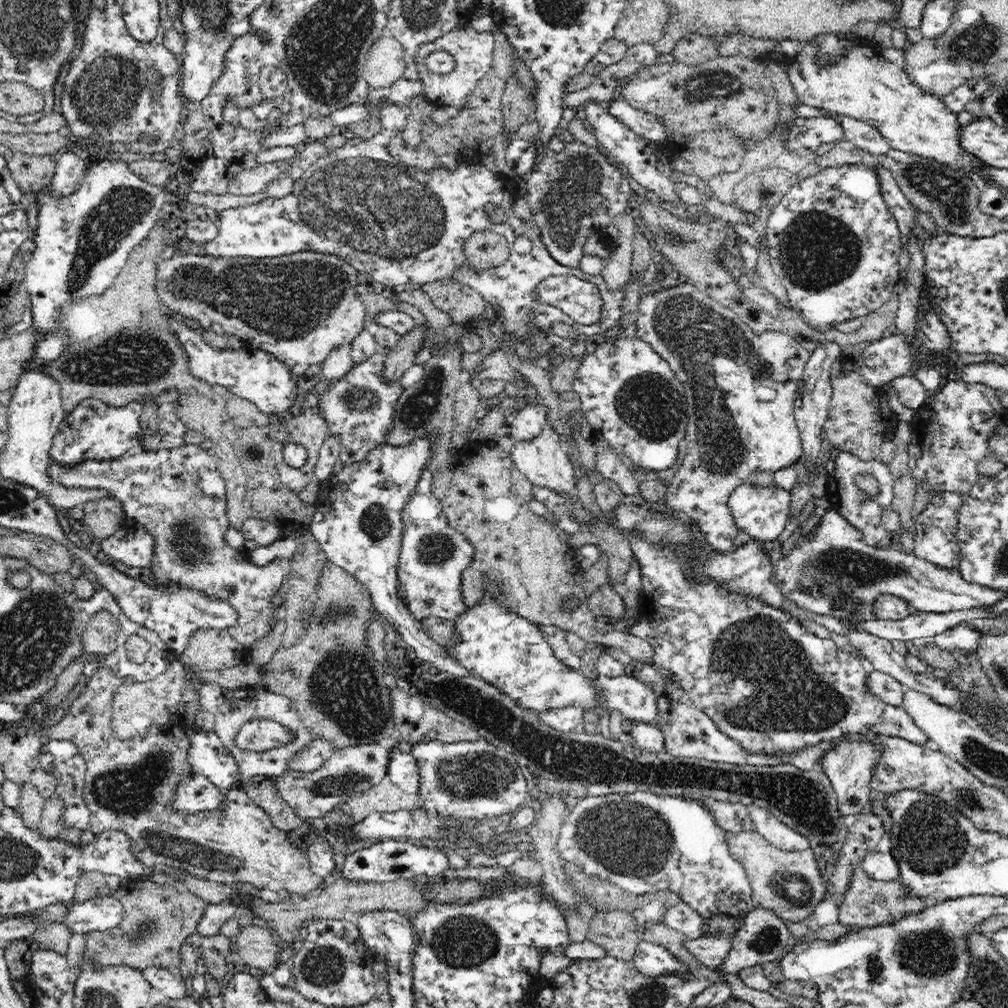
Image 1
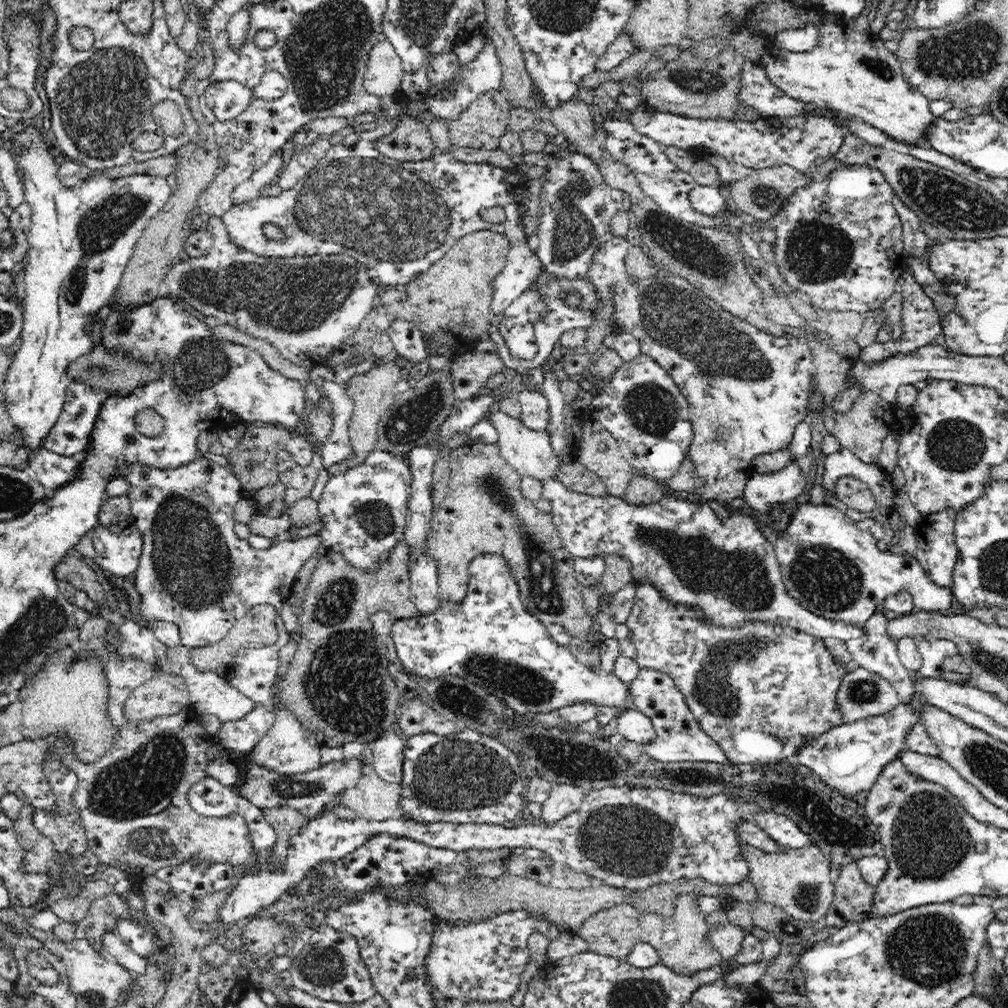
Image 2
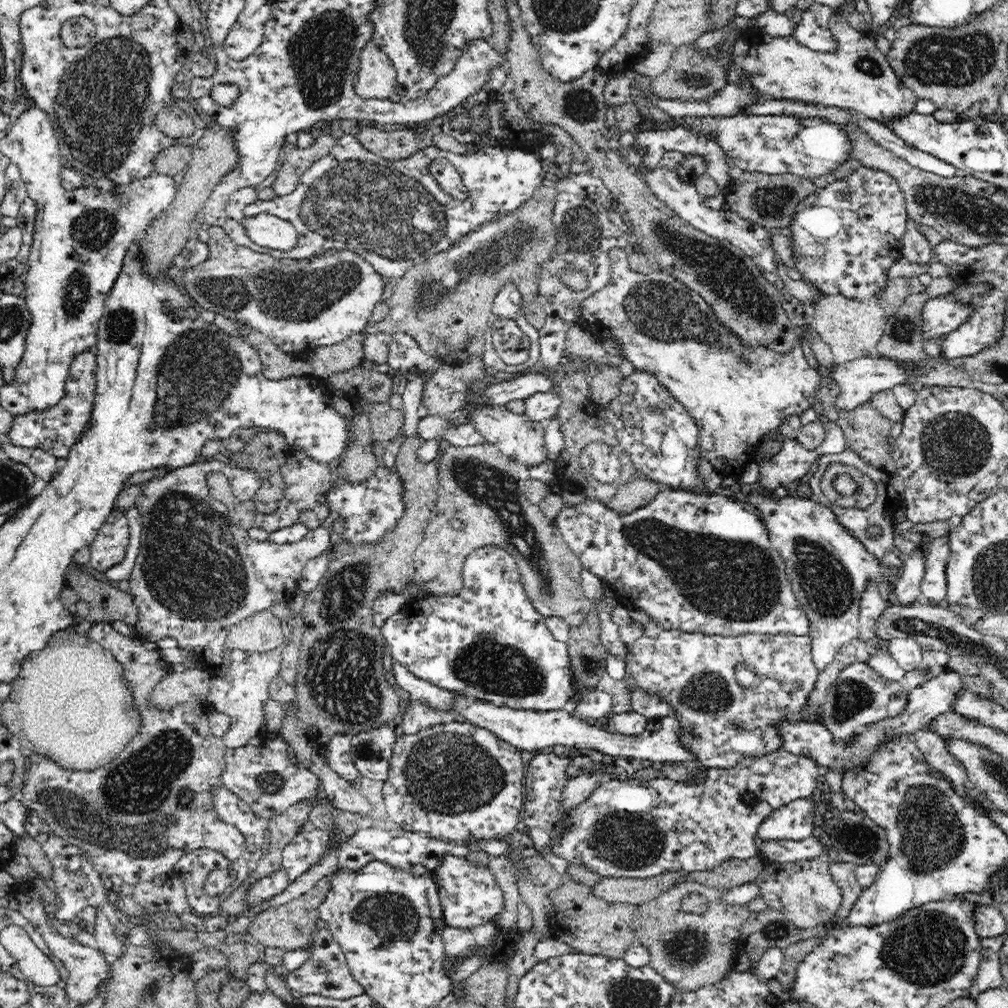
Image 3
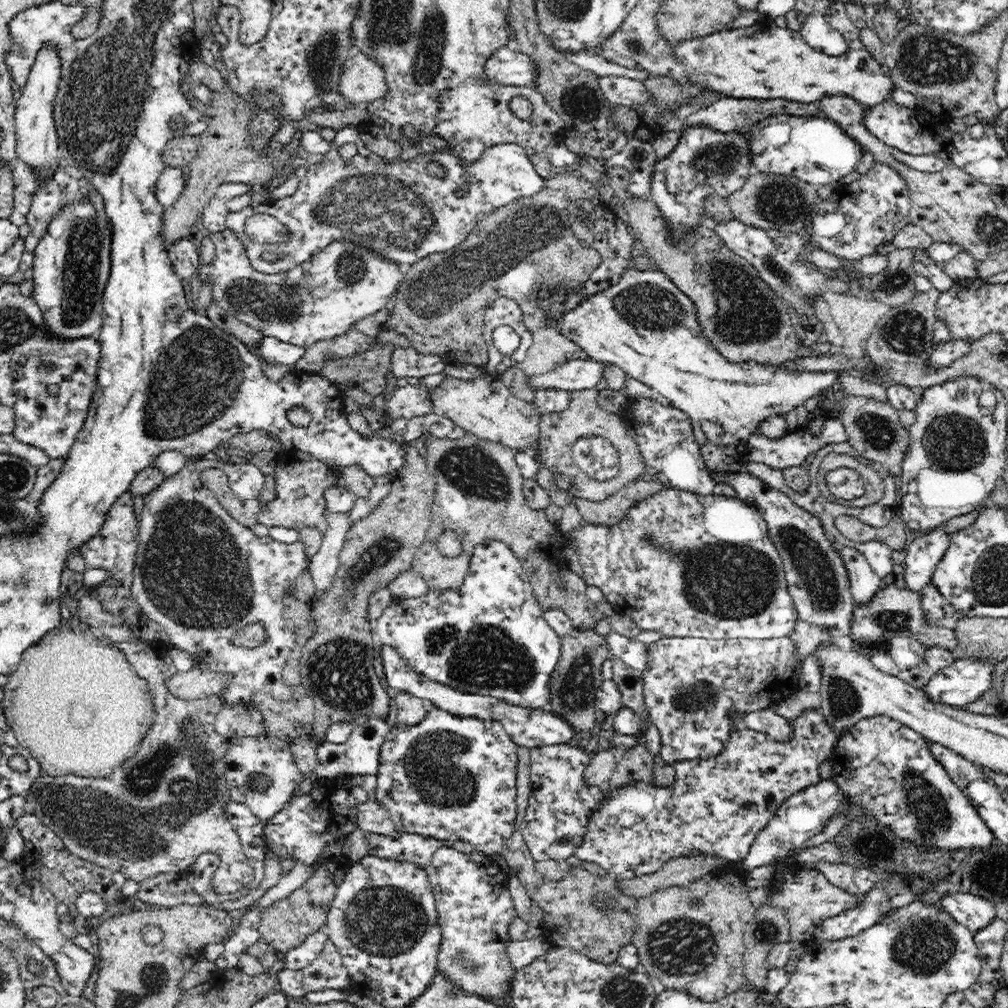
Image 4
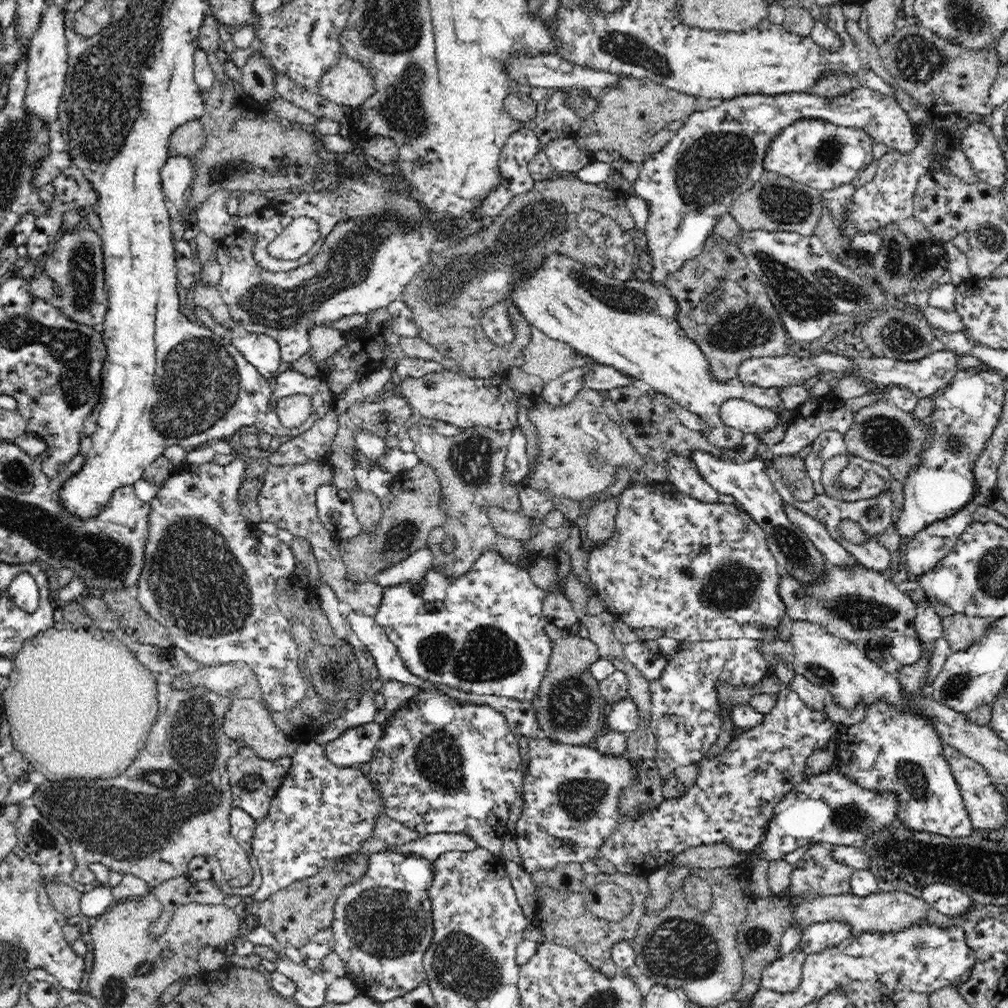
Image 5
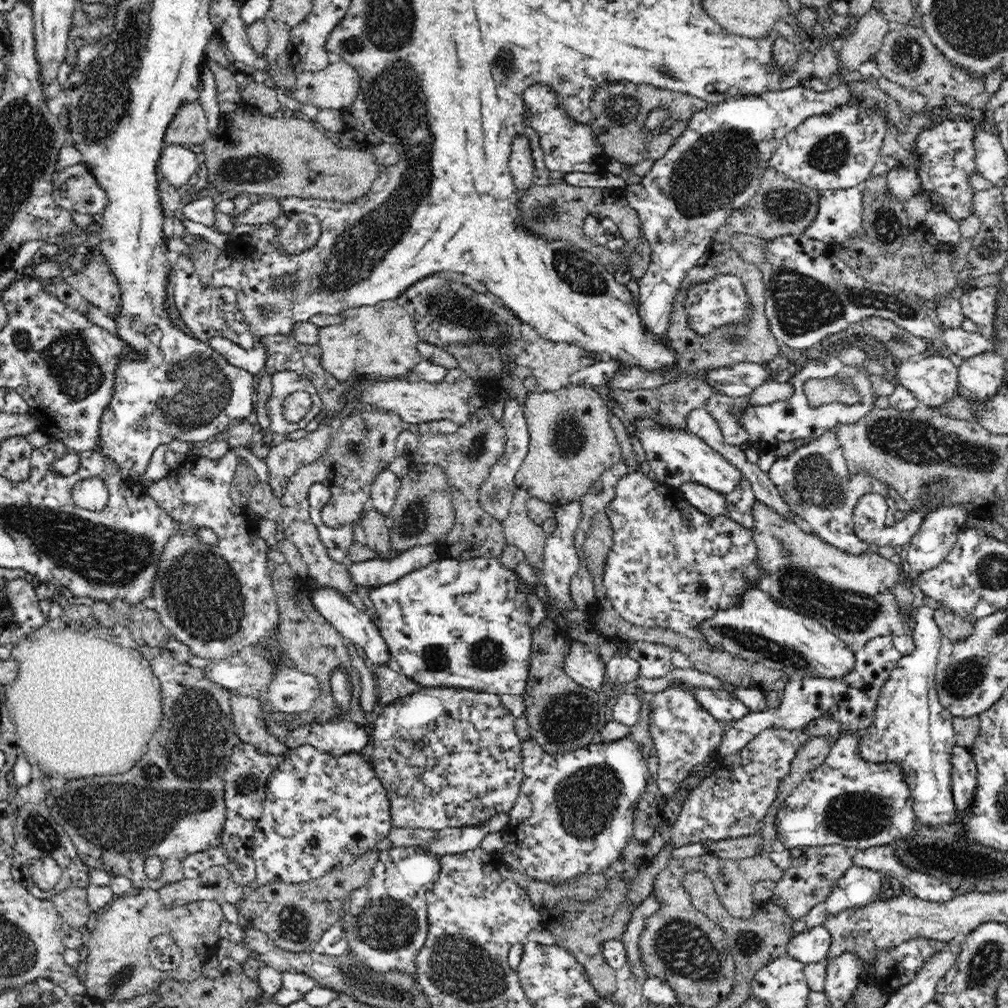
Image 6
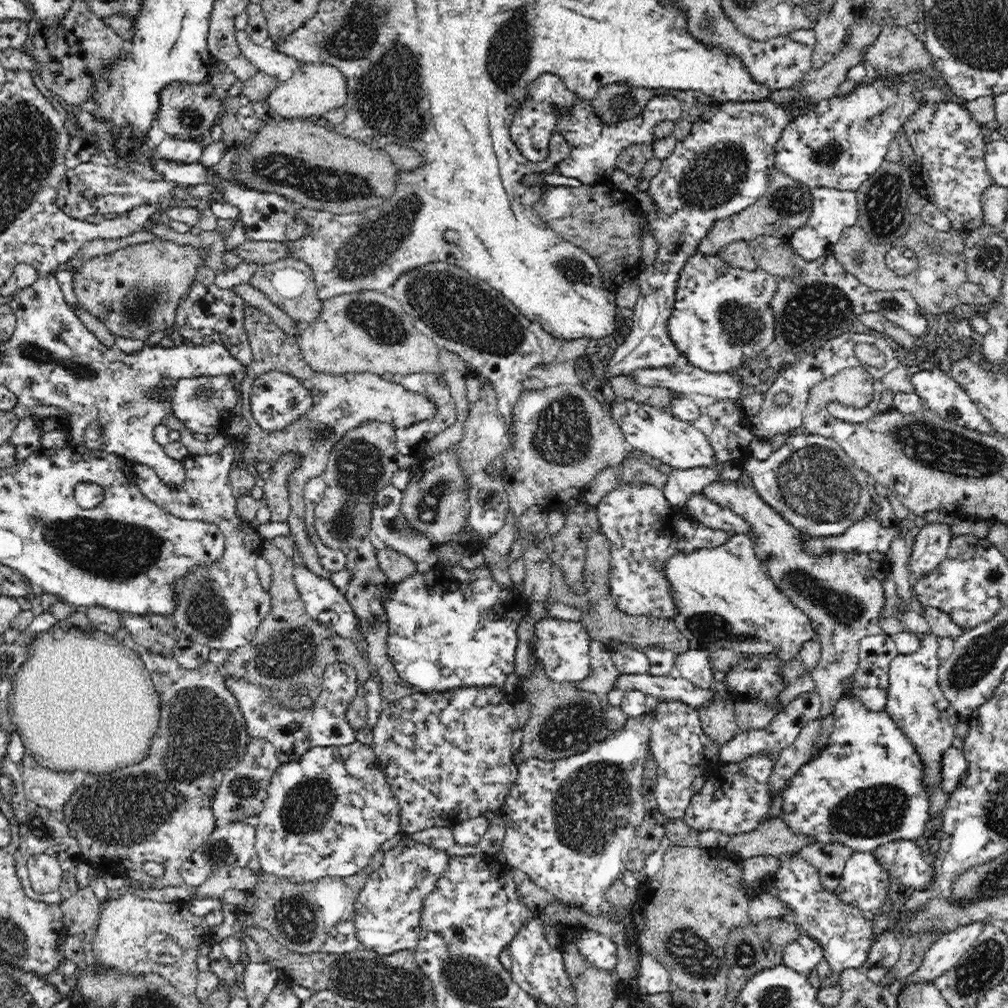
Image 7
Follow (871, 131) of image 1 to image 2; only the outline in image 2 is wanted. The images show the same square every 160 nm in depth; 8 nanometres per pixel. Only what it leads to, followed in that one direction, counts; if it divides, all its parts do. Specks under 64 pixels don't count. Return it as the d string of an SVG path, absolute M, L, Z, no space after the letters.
M750 61L745 62L745 67L743 70L744 73L744 86L742 87L741 98L745 100L748 104L755 106L758 110L761 110L762 114L765 114L766 117L779 117L785 119L786 117L824 117L830 119L834 125L842 129L845 134L856 135L855 132L851 129L851 124L854 122L852 116L842 115L839 112L834 110L820 107L816 104L809 102L802 102L796 98L792 98L789 94L786 94L781 88L774 86L770 77L768 77L767 72L764 67L759 67Z

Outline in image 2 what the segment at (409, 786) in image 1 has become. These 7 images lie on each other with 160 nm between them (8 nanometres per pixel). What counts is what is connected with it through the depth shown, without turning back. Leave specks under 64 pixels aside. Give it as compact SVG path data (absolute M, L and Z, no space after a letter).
M388 732L366 746L363 760L371 764L376 773L385 781L402 785L405 772L404 762L406 762L404 742L394 732Z

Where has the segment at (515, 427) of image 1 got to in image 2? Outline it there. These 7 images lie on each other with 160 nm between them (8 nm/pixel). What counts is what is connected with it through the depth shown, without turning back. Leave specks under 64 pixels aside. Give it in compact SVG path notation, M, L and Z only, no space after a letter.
M524 389L519 392L519 401L522 405L520 423L532 431L546 431L550 422L549 402L543 391L529 391Z

